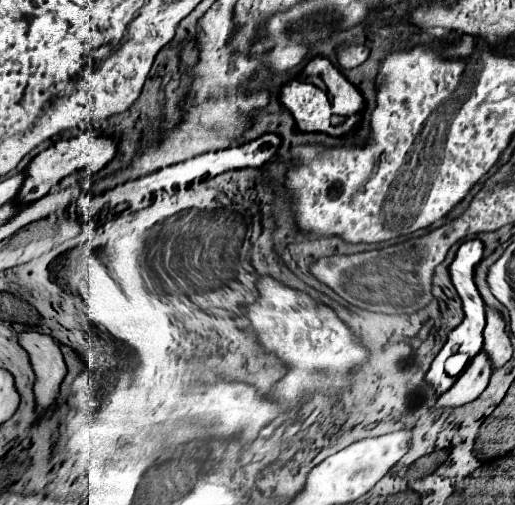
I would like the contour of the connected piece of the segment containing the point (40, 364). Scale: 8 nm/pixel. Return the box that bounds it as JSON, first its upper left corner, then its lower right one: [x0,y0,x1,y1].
[19,330,67,412]

